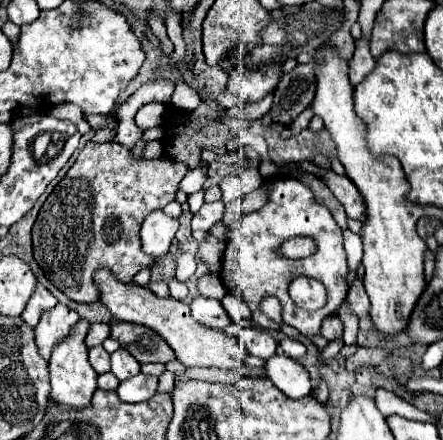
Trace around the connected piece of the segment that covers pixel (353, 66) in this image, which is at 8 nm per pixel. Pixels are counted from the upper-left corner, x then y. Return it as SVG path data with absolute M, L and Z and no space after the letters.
M358 39L358 41L356 41L354 57L350 59L350 71L348 71L348 79L350 79L352 87L356 87L368 73L372 73L374 63L376 63L376 61L374 61L374 57L370 55L368 41Z

